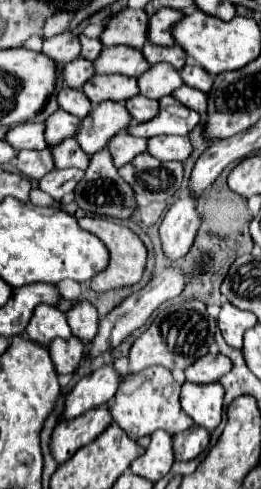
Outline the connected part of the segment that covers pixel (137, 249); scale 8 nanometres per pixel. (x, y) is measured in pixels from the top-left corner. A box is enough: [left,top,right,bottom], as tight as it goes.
[78,217,146,293]

